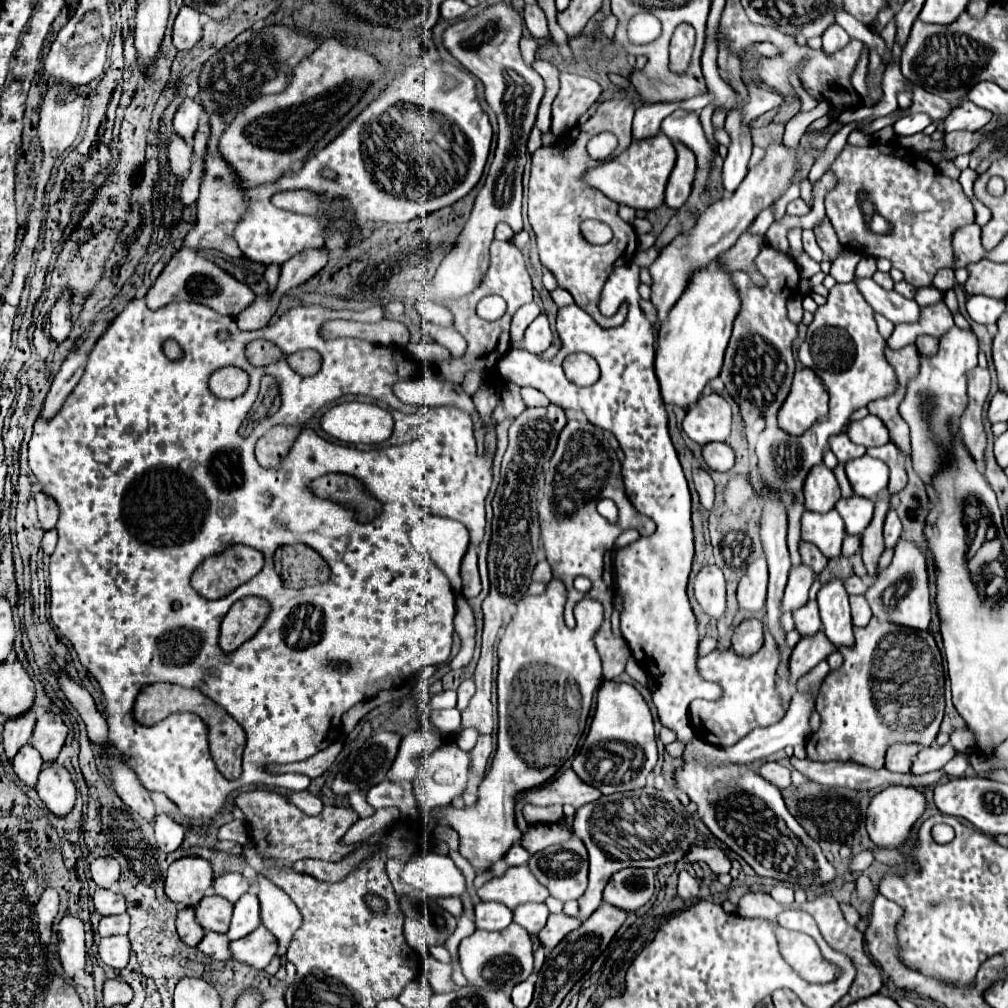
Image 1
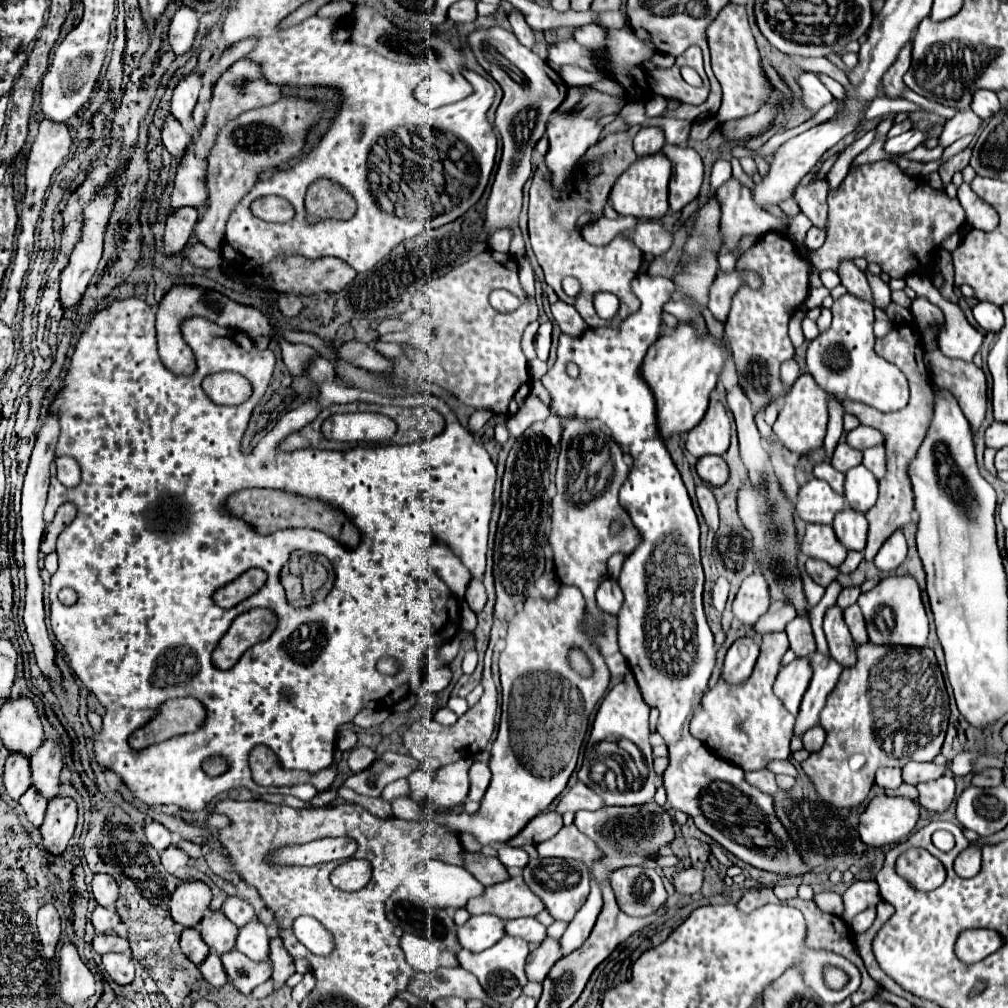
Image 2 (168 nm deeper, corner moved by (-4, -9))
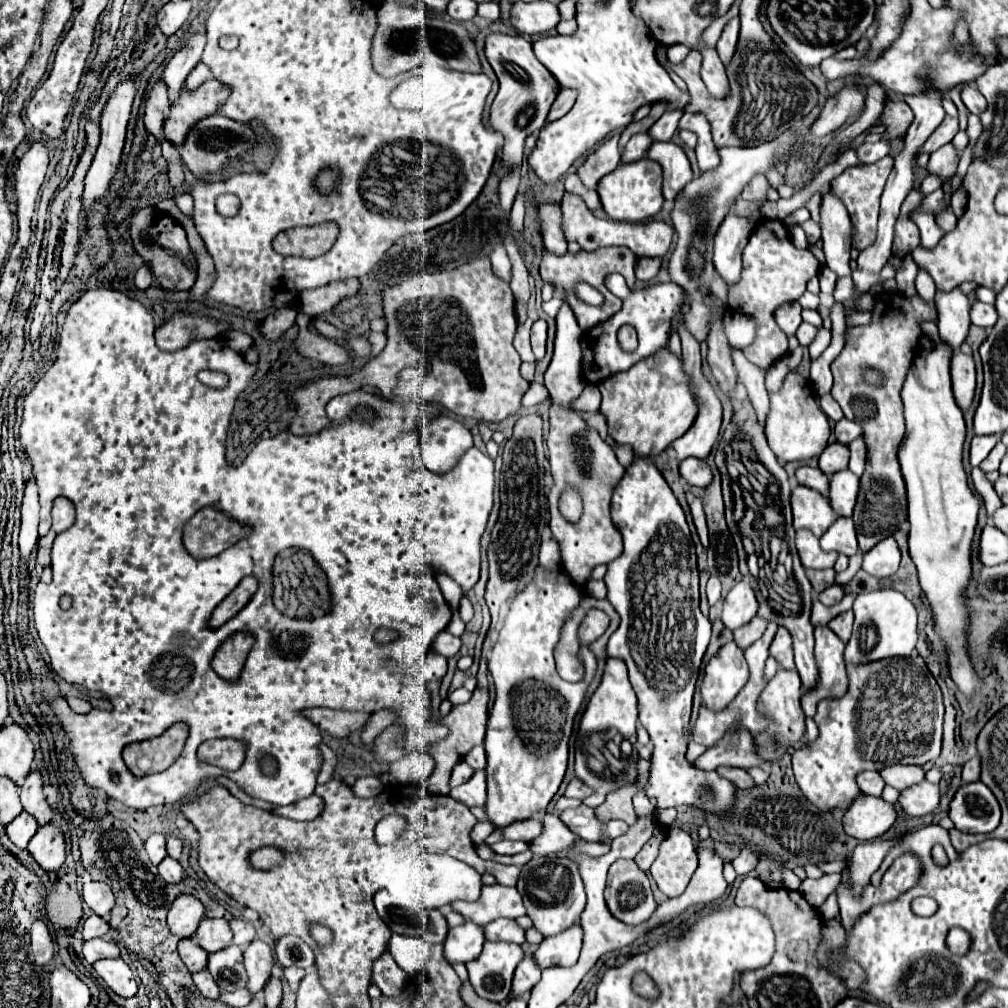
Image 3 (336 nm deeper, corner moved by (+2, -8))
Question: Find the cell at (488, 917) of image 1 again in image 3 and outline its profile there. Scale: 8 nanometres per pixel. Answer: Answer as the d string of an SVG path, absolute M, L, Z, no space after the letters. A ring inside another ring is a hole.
M467 920L461 926L449 928L445 940L445 958L449 962L469 962L481 954L485 942L485 932L479 924Z

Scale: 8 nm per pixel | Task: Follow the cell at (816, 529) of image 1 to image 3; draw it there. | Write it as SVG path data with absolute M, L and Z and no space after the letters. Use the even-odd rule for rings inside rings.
M797 530L797 538L795 538L795 546L799 550L801 556L801 564L805 568L833 568L835 560L839 554L835 552L825 552L819 546L819 538L815 538L815 534L811 534L811 530Z

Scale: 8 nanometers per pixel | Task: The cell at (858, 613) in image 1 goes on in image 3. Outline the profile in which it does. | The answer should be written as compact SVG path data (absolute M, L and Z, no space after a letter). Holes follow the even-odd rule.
M847 610L843 614L839 614L837 618L833 618L829 622L829 628L843 640L843 642L849 642L851 638L851 628L853 628L853 610Z

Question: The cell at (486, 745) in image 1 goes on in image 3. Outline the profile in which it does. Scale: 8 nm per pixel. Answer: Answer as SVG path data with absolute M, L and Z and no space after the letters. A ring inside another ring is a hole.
M475 770L475 774L461 786L449 792L451 798L467 804L467 806L485 806L485 772Z

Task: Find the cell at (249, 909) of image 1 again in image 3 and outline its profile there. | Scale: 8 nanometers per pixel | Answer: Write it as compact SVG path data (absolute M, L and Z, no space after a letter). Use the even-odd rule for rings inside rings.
M255 940L251 942L245 950L243 950L243 958L245 958L245 968L247 968L247 974L249 974L249 984L247 988L257 994L263 990L265 982L269 980L271 976L271 968L273 968L273 954L271 954L271 948L261 942L261 940Z

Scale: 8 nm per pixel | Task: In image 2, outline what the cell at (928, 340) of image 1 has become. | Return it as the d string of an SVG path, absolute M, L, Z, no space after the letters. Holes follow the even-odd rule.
M939 349L927 351L927 353L925 353L925 363L927 363L927 367L929 367L933 385L943 387L943 389L949 389L949 391L953 393L953 397L957 399L963 415L969 419L973 431L977 431L979 425L981 425L983 419L985 419L985 409L987 409L987 379L985 379L985 373L981 371L981 367L977 367L975 363L961 361L961 359L945 357Z

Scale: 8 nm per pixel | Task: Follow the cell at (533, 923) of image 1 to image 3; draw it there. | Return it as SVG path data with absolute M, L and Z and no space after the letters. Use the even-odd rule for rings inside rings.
M497 918L485 926L485 938L523 944L525 942L525 930L511 918Z

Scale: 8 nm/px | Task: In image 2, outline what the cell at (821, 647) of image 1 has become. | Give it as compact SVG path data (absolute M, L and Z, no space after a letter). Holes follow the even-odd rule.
M795 659L793 663L781 667L777 681L773 685L775 695L783 701L785 709L793 715L799 713L799 705L803 699L803 693L809 687L813 671L809 671L809 659Z

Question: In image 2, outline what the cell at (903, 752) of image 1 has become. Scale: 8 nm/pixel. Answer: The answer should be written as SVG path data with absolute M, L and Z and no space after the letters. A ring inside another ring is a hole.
M879 769L875 775L875 785L881 789L897 789L901 783L901 769Z

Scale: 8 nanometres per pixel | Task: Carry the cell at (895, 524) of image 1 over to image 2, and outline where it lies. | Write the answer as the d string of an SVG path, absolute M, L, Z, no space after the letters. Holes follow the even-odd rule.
M895 531L879 549L877 557L875 557L875 565L879 571L883 573L891 573L895 571L907 557L907 543L901 531Z

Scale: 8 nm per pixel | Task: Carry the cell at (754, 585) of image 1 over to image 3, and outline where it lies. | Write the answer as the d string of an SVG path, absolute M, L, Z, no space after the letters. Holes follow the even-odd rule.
M741 580L725 596L721 620L727 628L735 630L735 628L747 624L755 614L757 614L755 592L753 592L753 588L749 586L747 580Z

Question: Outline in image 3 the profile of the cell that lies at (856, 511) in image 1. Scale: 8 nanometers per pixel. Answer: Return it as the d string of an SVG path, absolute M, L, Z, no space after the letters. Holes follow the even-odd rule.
M837 518L829 530L821 536L821 548L825 552L839 552L845 556L857 554L857 538L855 538L855 524L851 518Z

